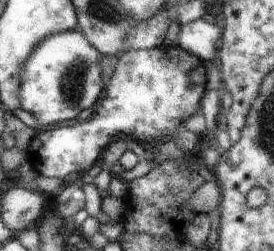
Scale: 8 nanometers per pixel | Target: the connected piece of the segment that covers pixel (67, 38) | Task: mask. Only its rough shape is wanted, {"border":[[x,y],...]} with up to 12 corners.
{"border":[[79,28],[50,33],[18,100],[40,125],[99,99],[99,50]]}

